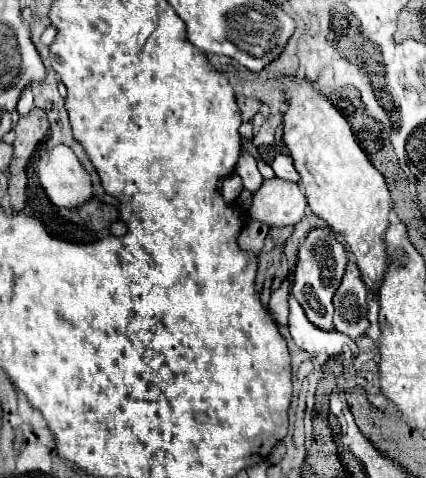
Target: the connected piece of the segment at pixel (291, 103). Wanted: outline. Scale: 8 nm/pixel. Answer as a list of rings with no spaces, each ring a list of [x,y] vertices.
[[[284,74],[282,84],[288,96],[282,138],[300,174],[298,186],[306,194],[310,210],[342,236],[360,266],[366,286],[372,288],[374,282],[382,282],[386,270],[384,230],[388,228],[388,210],[392,202],[384,176],[370,164],[358,146],[350,122],[314,88],[314,82],[308,78],[288,78],[288,74]]]

